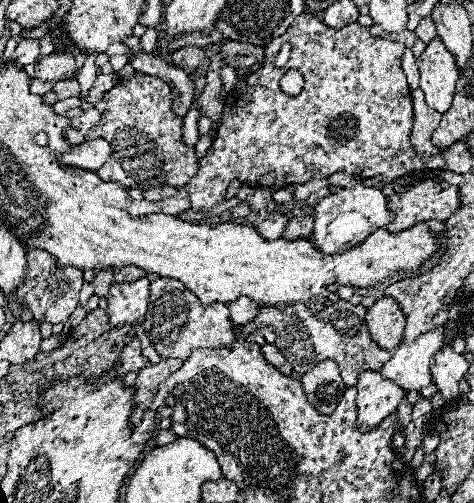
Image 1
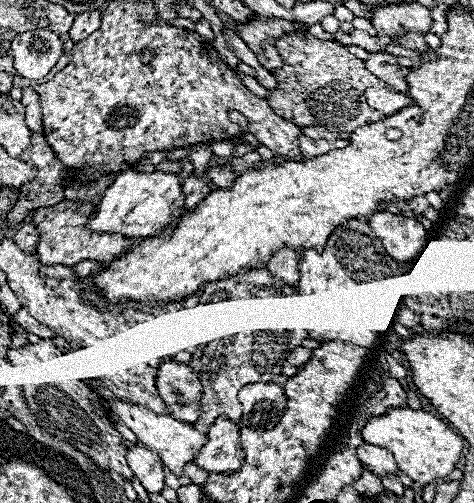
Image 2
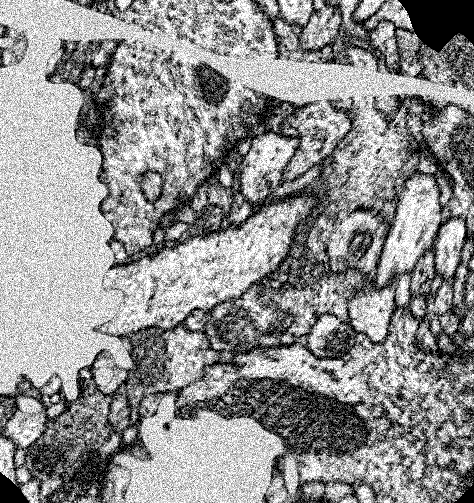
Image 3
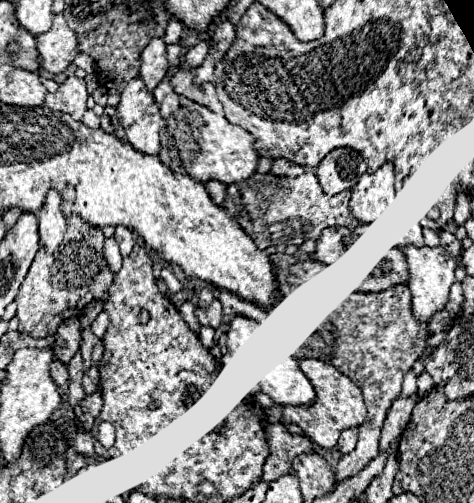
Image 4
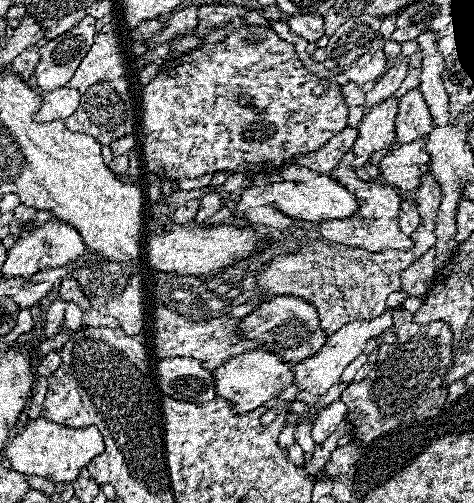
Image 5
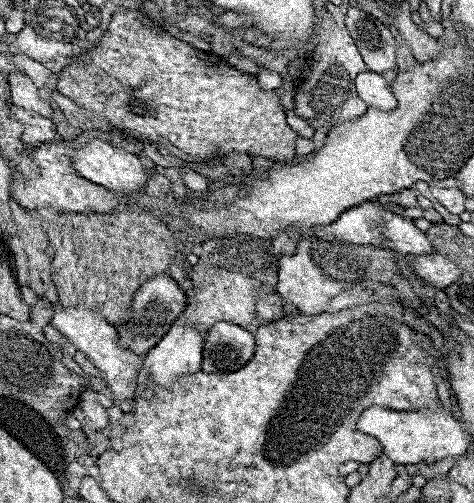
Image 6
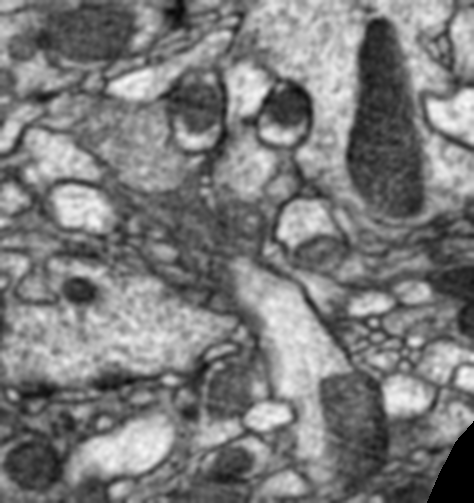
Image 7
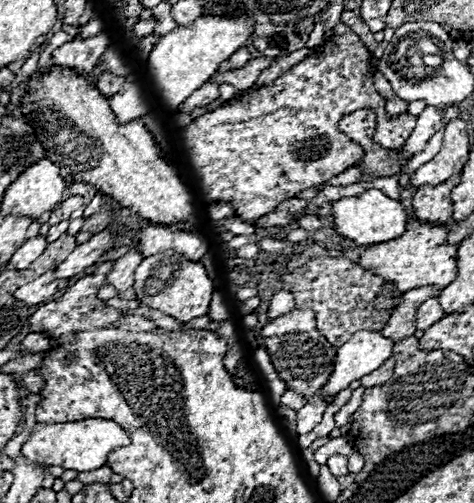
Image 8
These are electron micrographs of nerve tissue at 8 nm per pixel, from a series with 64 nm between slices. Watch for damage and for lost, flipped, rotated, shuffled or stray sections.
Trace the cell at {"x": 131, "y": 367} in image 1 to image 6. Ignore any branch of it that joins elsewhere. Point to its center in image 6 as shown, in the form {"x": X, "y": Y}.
{"x": 437, "y": 269}

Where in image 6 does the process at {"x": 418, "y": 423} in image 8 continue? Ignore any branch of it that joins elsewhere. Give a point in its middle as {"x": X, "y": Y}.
{"x": 13, "y": 362}

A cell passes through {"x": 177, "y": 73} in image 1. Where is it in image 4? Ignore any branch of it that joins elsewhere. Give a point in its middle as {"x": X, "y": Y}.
{"x": 69, "y": 333}

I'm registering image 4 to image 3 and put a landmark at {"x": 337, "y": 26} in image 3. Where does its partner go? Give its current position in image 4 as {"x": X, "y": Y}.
{"x": 332, "y": 486}

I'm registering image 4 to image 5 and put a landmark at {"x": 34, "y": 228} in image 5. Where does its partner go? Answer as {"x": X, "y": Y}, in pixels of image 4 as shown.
{"x": 120, "y": 121}

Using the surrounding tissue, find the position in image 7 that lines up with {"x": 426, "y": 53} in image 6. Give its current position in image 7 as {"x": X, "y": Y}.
{"x": 292, "y": 480}

